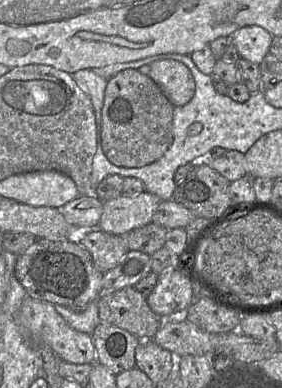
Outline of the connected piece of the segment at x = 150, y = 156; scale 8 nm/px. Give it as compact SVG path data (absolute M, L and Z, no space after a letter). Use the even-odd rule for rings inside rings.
M125 69L108 80L102 108L102 149L116 166L139 168L159 160L173 143L172 103L160 87L136 69Z

